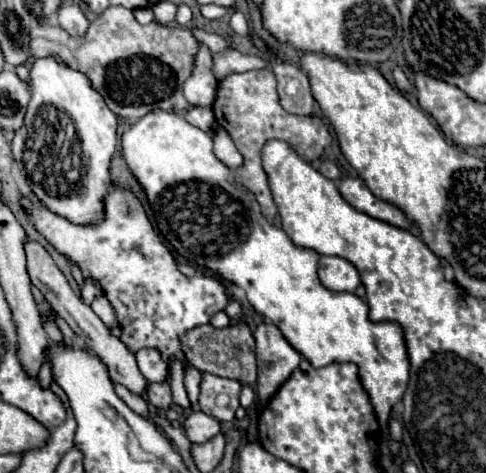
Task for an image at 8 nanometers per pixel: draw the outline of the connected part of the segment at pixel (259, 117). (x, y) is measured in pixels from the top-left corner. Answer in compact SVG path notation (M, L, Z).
M270 68L250 70L242 74L228 74L218 82L218 92L214 100L214 116L216 122L230 134L238 152L244 156L244 164L234 170L234 178L238 184L246 186L258 200L262 214L272 218L278 214L274 204L268 174L262 168L262 148L268 140L284 140L302 160L314 162L322 156L324 148L332 144L332 134L328 126L318 116L296 116L286 112L276 94L276 76Z

